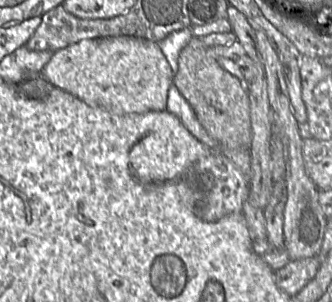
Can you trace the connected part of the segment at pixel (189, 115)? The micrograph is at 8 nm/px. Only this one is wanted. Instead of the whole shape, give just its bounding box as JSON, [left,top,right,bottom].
[166,83,217,149]

